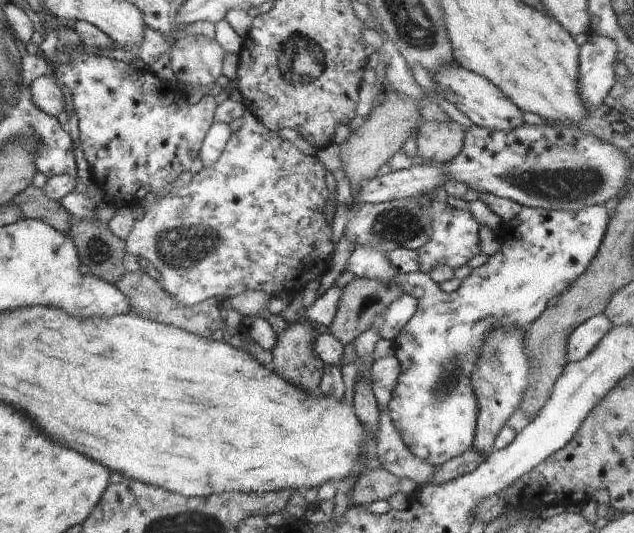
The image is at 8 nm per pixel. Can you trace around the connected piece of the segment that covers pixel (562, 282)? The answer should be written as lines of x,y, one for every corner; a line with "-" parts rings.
602,205
599,206
585,206
579,211
572,212
569,210
546,210
543,208
532,208
529,206
522,206
522,210
508,223
508,233
513,233
515,239
506,239
502,243
500,251
492,256
485,257
482,261
482,264
477,266
477,268
470,271
470,275
461,282
460,286
456,291
446,294
440,289
440,286
430,277
428,274
414,272
414,273
400,273
398,269
394,269
390,265
390,259
388,259
388,251
380,251
380,249
366,249
366,247
356,247
348,261
346,263
346,271
350,271
352,275
356,275
358,278
368,278
368,279
378,279
378,281
390,281
394,285
400,287
400,291
406,295
411,295
416,298
418,301
418,309
416,313
412,316
412,319
406,323
406,327
398,333
398,335
393,339
394,343
397,344
396,349
396,359
400,363
400,375
398,375
398,383
396,387
392,389
392,399
390,399
388,404
388,411
390,411
390,417
396,425
402,441
406,443
406,447
410,449
410,453
420,459
420,461
426,461
428,465
432,467
438,467
443,463
446,463
449,459
456,457
457,455
462,455
465,451
468,451
473,446
476,422
478,417
478,403
476,403
476,395
474,395
474,389
472,389
472,373
476,369
476,361
480,357
479,353
482,351
482,345
486,341
486,337
490,335
490,329
504,329
508,326
518,326
519,328
524,329
528,327
535,320
538,320
538,317
548,308
548,301
553,297
562,296
568,289
571,287
571,284
588,269
590,263
594,260
594,257
597,255
598,249
602,244
608,223
609,218
611,217
609,213

